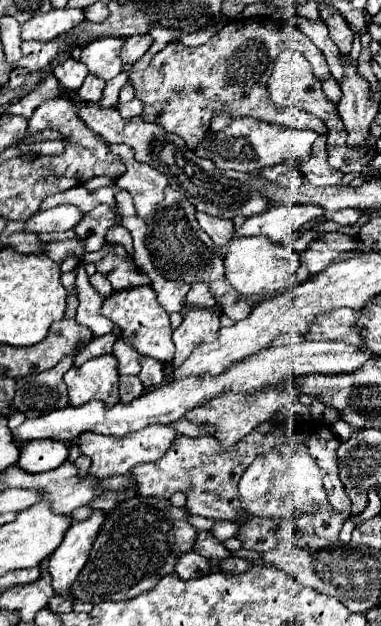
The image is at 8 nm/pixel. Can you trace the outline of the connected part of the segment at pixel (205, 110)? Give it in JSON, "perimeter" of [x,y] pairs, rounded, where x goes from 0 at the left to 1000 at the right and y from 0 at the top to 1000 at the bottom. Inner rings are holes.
{"perimeter":[[[709,27],[619,30],[588,40],[546,69],[525,75],[441,69],[420,85],[404,88],[378,113],[352,113],[336,120],[346,139],[357,142],[357,155],[378,165],[367,187],[394,196],[420,196],[436,209],[472,216],[499,238],[535,222],[562,184],[583,177],[598,177],[609,190],[672,187],[677,193],[861,216],[861,203],[850,203],[850,193],[832,185],[782,173],[714,168],[703,158],[698,126],[719,110],[730,85],[751,81],[756,75],[787,75],[840,129],[871,123],[850,85],[819,72],[777,40]],[[467,142],[478,152],[462,152]]]}

